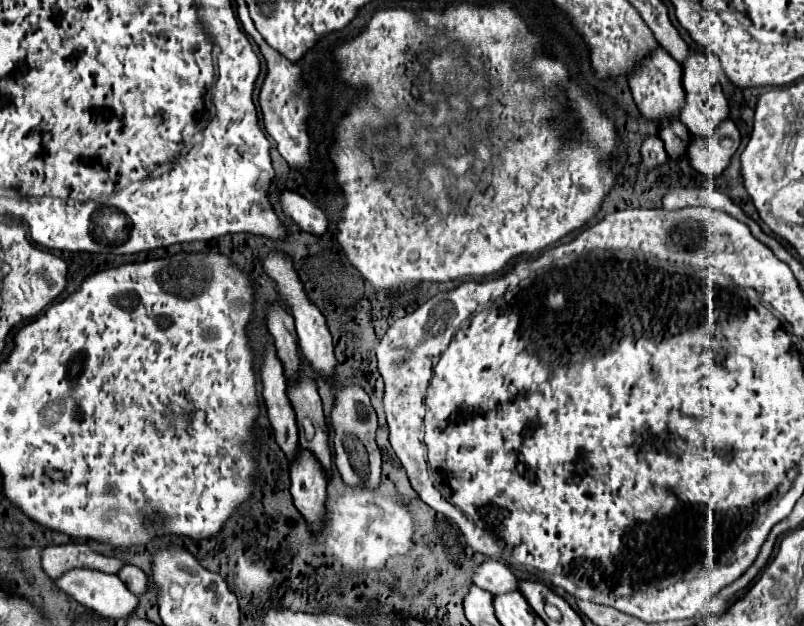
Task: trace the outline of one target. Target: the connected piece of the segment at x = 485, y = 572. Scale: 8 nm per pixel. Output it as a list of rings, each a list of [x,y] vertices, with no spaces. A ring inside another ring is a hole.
[[[488,560],[480,564],[474,574],[474,584],[488,590],[494,596],[518,590],[518,578],[512,574],[512,570],[506,564],[498,560]]]

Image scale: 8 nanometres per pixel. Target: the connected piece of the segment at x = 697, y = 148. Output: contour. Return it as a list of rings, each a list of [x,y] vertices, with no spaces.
[[[724,122],[712,138],[692,138],[688,158],[694,170],[708,178],[718,178],[740,146],[740,132],[734,122]]]

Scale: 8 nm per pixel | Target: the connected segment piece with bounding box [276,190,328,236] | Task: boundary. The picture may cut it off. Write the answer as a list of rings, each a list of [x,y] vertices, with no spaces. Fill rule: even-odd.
[[[288,190],[282,192],[276,208],[282,210],[286,216],[290,216],[302,230],[306,230],[314,236],[324,236],[328,232],[326,214],[296,192],[288,192]]]

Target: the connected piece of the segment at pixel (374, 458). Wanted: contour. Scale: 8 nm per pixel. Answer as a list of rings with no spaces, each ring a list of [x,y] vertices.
[[[352,384],[348,388],[338,388],[336,392],[336,402],[334,402],[334,410],[332,410],[332,428],[334,428],[334,452],[336,452],[336,468],[338,472],[342,474],[342,480],[348,484],[348,486],[360,486],[360,478],[356,476],[354,468],[350,466],[350,452],[346,448],[346,440],[348,436],[356,438],[368,452],[368,458],[370,458],[370,476],[368,480],[364,482],[364,486],[368,488],[378,488],[380,486],[380,472],[382,472],[382,454],[380,454],[380,448],[376,446],[376,430],[378,430],[378,422],[376,422],[376,412],[370,404],[370,398],[368,394]]]

